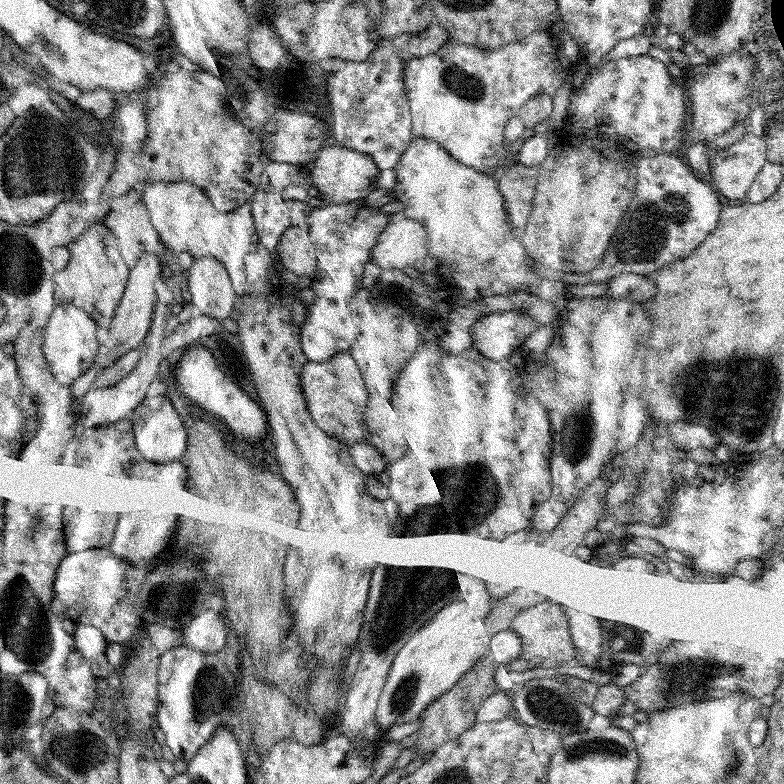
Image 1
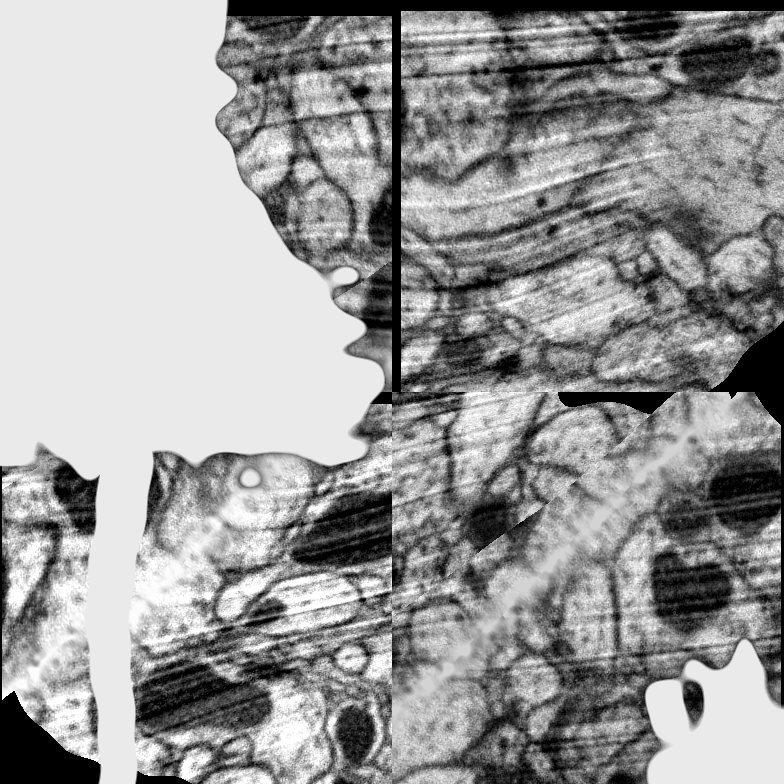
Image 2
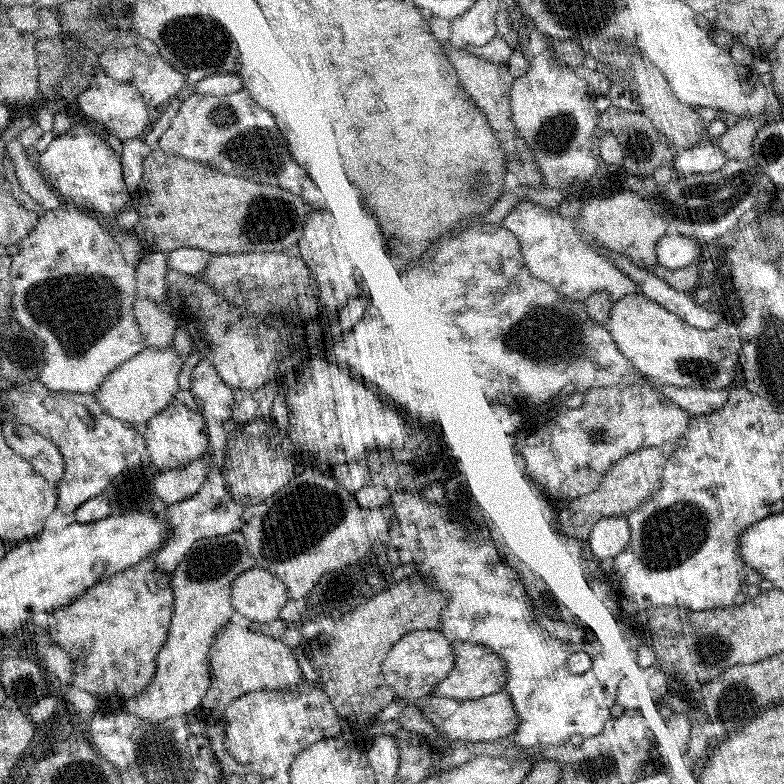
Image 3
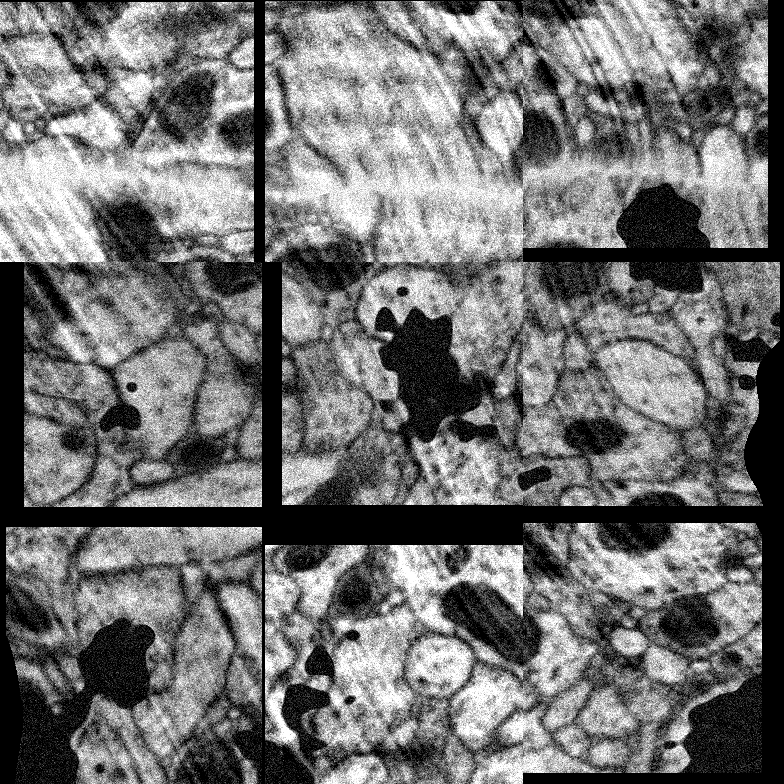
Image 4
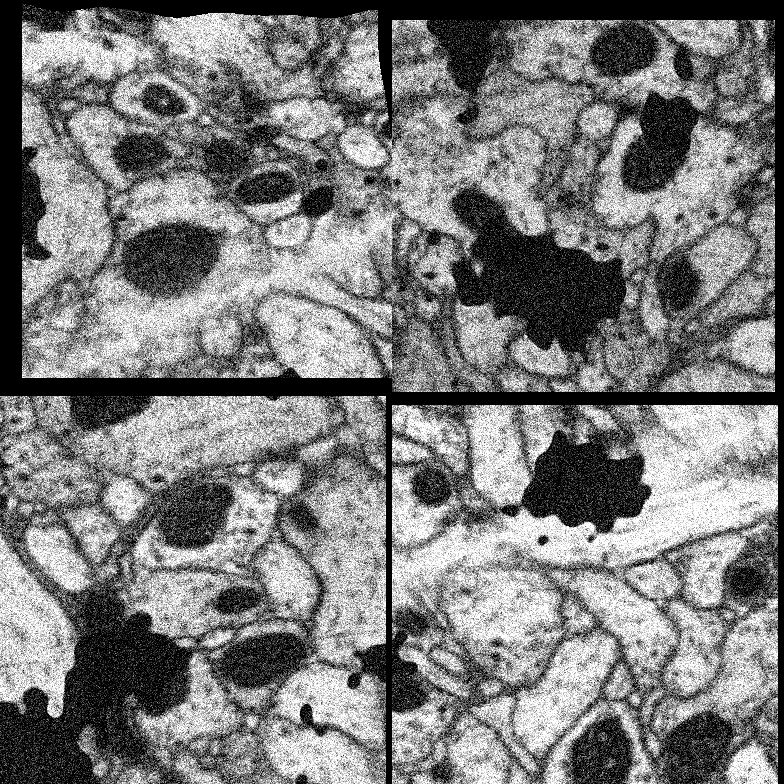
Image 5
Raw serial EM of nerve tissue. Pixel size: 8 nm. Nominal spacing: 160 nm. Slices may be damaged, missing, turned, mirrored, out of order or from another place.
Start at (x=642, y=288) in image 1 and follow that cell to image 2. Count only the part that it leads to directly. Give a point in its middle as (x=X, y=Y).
(x=641, y=89)

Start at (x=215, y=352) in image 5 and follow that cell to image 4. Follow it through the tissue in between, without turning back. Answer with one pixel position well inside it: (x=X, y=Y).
(x=578, y=356)

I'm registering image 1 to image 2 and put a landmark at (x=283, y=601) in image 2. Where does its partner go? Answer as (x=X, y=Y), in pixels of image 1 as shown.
(x=398, y=692)

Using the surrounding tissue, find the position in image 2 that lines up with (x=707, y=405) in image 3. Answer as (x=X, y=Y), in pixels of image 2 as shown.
(x=215, y=601)

